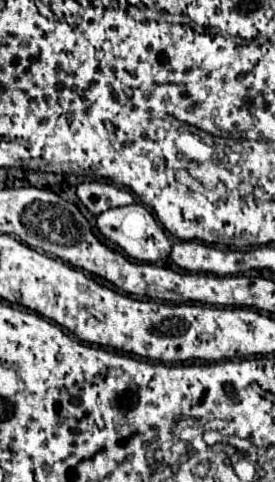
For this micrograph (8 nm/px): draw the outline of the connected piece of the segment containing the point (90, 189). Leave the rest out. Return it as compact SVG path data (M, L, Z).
M98 181L82 183L82 185L78 185L76 193L78 193L80 201L86 205L86 209L94 215L108 211L112 207L124 207L124 205L134 203L132 193L118 189L110 183L98 183Z

